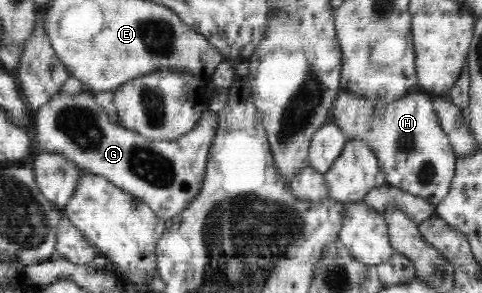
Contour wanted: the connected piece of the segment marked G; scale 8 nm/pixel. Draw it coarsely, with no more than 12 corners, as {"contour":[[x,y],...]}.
{"contour":[[55,93],[33,123],[160,219],[199,194],[219,117],[152,141],[95,96]]}

